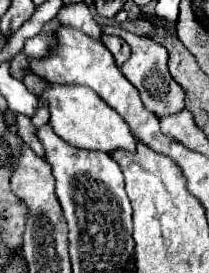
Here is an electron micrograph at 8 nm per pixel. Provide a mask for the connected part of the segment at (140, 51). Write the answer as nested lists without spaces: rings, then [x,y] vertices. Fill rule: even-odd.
[[[110,24],[110,26],[102,26],[104,34],[116,34],[116,36],[122,36],[130,48],[132,48],[132,56],[120,66],[122,74],[126,76],[126,80],[136,86],[136,90],[140,92],[140,98],[144,102],[144,106],[154,112],[158,118],[166,116],[166,114],[174,114],[174,112],[180,112],[184,108],[184,88],[172,80],[170,76],[170,70],[168,70],[168,52],[162,44],[154,42],[152,38],[140,38],[124,28],[120,28],[118,24]]]

